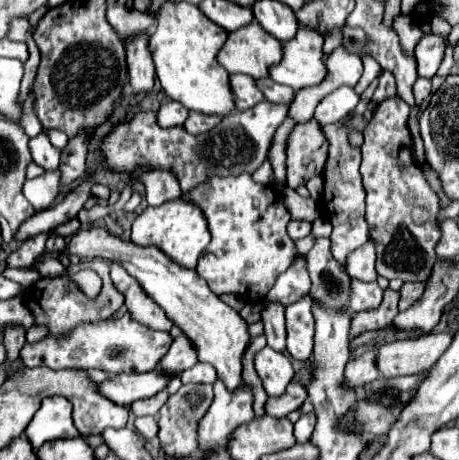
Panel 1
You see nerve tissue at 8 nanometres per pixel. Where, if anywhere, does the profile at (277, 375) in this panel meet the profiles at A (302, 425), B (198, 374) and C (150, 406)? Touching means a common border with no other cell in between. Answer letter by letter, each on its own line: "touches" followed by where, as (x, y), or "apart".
A: apart
B: apart
C: apart

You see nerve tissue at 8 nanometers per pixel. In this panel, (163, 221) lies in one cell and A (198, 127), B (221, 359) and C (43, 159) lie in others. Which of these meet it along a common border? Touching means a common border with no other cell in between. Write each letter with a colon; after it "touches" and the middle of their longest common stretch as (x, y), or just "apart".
A: apart
B: touches (163, 252)
C: apart

